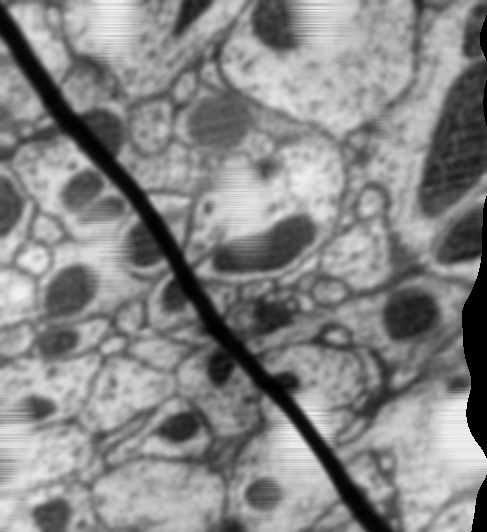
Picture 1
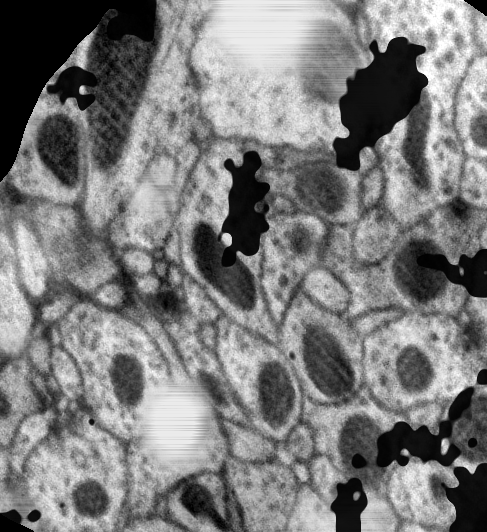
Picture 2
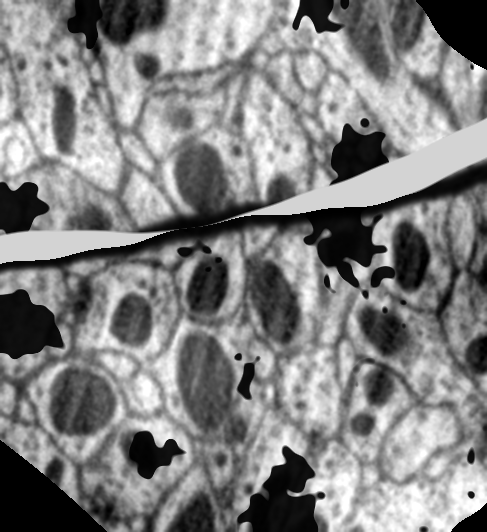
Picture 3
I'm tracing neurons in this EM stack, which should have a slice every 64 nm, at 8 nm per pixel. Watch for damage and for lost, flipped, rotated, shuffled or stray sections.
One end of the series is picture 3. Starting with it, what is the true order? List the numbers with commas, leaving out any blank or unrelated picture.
3, 2, 1

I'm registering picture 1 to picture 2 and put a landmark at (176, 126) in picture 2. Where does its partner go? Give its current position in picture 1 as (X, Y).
(382, 156)

